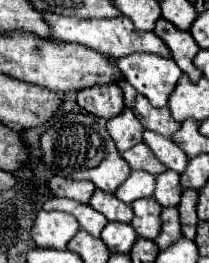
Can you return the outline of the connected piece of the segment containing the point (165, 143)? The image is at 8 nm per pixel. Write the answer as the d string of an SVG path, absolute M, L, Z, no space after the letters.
M144 130L144 142L150 146L150 150L154 152L154 156L170 170L176 170L178 174L184 172L186 164L188 164L188 156L178 148L178 144L174 144L172 138L168 136L160 136L156 132Z

